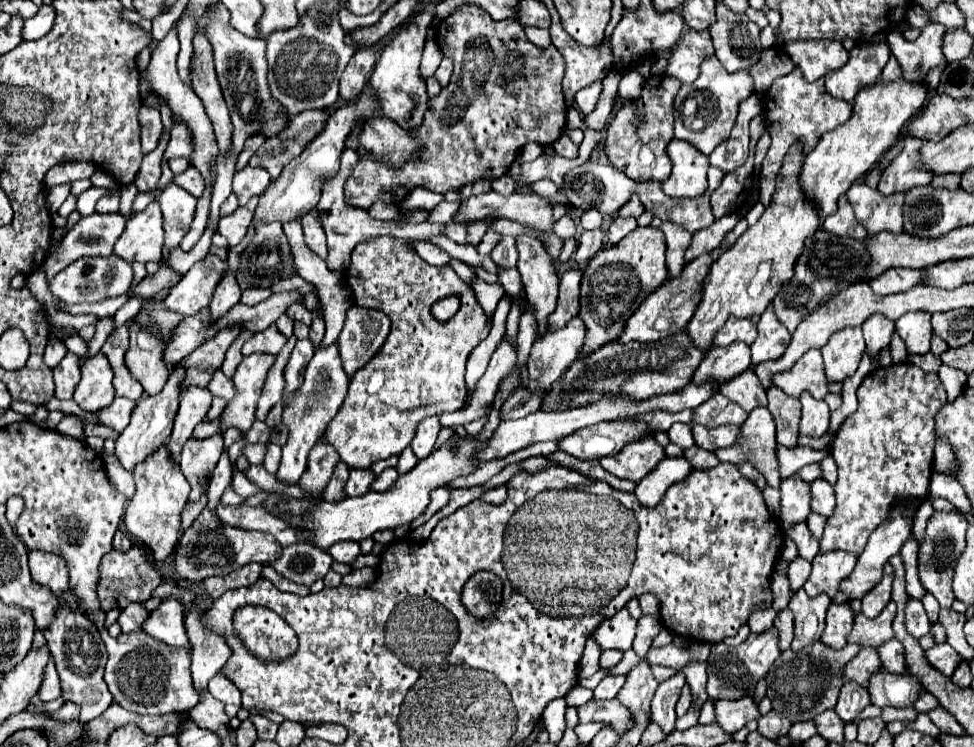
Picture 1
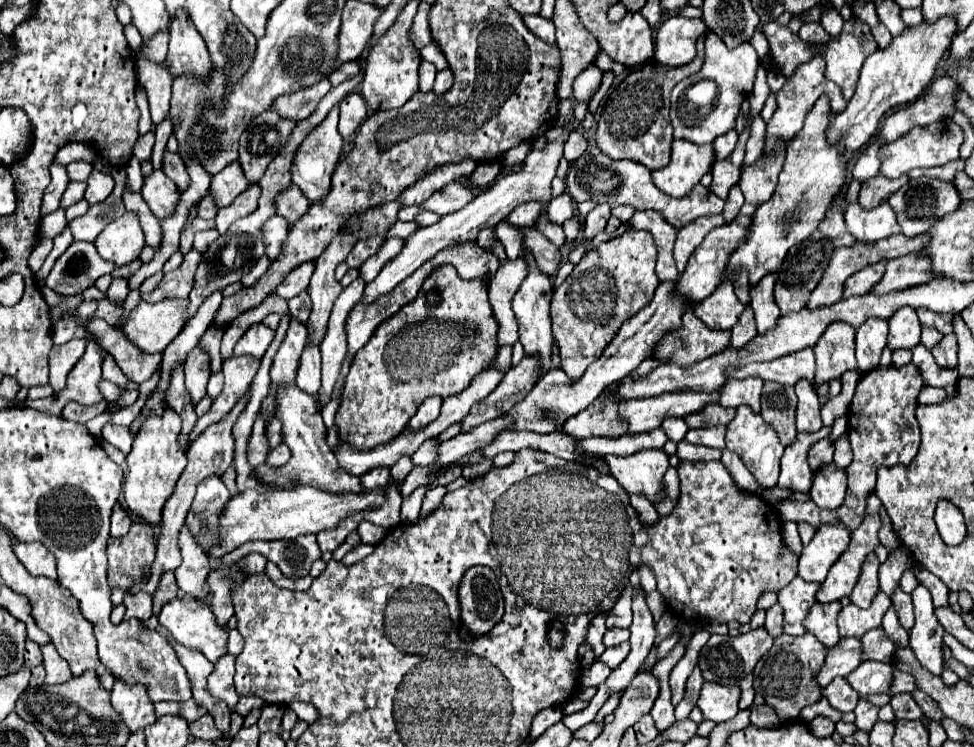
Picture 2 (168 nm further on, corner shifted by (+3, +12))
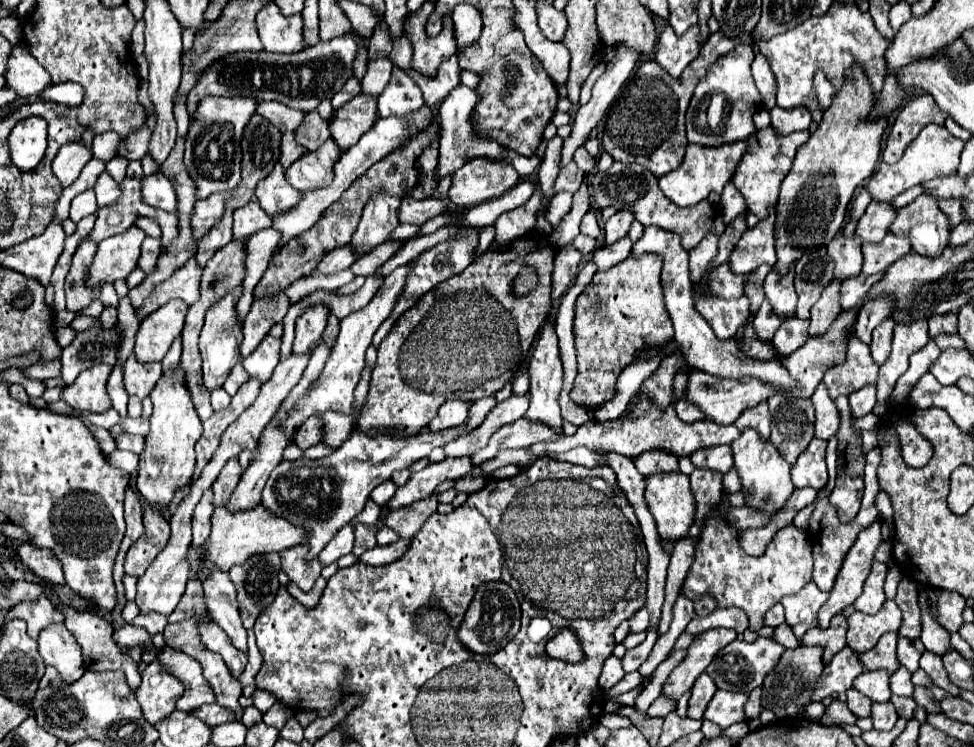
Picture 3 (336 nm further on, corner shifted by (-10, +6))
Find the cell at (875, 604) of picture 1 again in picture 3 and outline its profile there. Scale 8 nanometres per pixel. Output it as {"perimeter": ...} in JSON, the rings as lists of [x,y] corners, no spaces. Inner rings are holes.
{"perimeter":[[[878,561],[872,563],[872,571],[870,571],[866,583],[864,583],[864,591],[854,603],[854,607],[858,611],[876,613],[884,605],[886,597],[884,597],[882,585],[884,585],[884,579],[886,579],[886,571],[888,571],[888,567],[884,563],[878,563]]]}

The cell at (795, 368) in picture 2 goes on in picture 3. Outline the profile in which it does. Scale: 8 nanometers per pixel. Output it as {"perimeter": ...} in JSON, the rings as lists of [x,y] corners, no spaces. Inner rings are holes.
{"perimeter":[[[646,227],[644,235],[640,241],[634,243],[632,255],[640,257],[644,253],[656,253],[664,259],[662,267],[662,289],[664,289],[664,305],[668,311],[670,321],[674,323],[674,339],[678,343],[678,351],[686,357],[688,365],[700,371],[706,371],[716,377],[728,377],[728,379],[740,379],[740,377],[756,377],[760,381],[772,383],[776,387],[792,387],[794,381],[788,375],[788,371],[780,365],[778,359],[772,361],[754,361],[748,359],[744,353],[738,351],[734,339],[724,339],[720,341],[712,327],[706,323],[706,319],[694,309],[692,301],[692,281],[690,281],[690,271],[688,271],[688,251],[680,245],[680,237],[670,231],[660,231],[658,227]]]}

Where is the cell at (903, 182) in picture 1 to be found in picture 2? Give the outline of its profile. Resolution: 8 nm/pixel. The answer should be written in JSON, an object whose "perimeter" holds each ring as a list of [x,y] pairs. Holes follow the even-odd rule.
{"perimeter":[[[875,175],[871,181],[865,181],[861,185],[861,193],[859,193],[859,203],[869,209],[869,207],[875,207],[879,201],[887,199],[889,195],[893,195],[899,187],[903,187],[905,183],[909,181],[909,177],[897,177],[897,179],[887,179],[887,177],[881,177]]]}

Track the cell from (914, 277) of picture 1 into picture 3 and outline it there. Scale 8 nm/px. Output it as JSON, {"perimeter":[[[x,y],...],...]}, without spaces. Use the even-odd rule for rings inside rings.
{"perimeter":[[[856,275],[856,279],[846,279],[840,285],[840,307],[842,311],[852,309],[868,291],[870,287],[876,283],[876,279],[880,279],[880,275]]]}

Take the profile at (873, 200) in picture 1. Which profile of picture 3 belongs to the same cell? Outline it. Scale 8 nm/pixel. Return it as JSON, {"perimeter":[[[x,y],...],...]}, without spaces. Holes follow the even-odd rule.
{"perimeter":[[[888,233],[882,239],[882,243],[878,243],[878,245],[864,243],[862,253],[864,253],[862,273],[864,275],[876,275],[876,273],[884,273],[894,261],[908,255],[910,243],[908,243],[908,237],[896,237],[896,235]]]}

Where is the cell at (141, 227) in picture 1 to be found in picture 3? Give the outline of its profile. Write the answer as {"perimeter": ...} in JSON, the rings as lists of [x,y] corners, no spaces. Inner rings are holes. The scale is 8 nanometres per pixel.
{"perimeter":[[[132,225],[124,233],[112,235],[98,245],[98,253],[94,255],[88,267],[88,287],[98,287],[102,283],[114,283],[118,279],[126,279],[138,265],[140,245],[146,233]]]}

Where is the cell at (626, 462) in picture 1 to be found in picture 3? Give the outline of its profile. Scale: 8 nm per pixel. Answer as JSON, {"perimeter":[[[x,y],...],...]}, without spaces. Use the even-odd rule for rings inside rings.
{"perimeter":[[[668,473],[668,475],[652,475],[646,479],[646,503],[656,519],[658,533],[664,541],[676,543],[684,539],[694,523],[696,515],[696,499],[690,491],[690,479],[682,473]]]}

